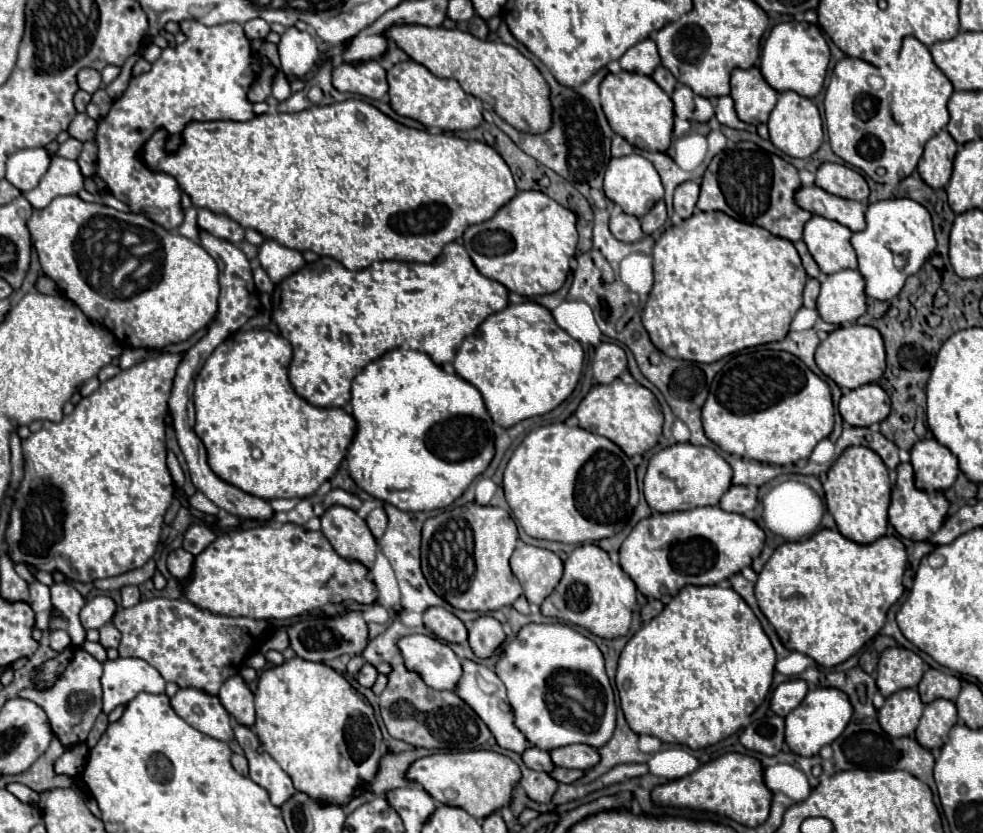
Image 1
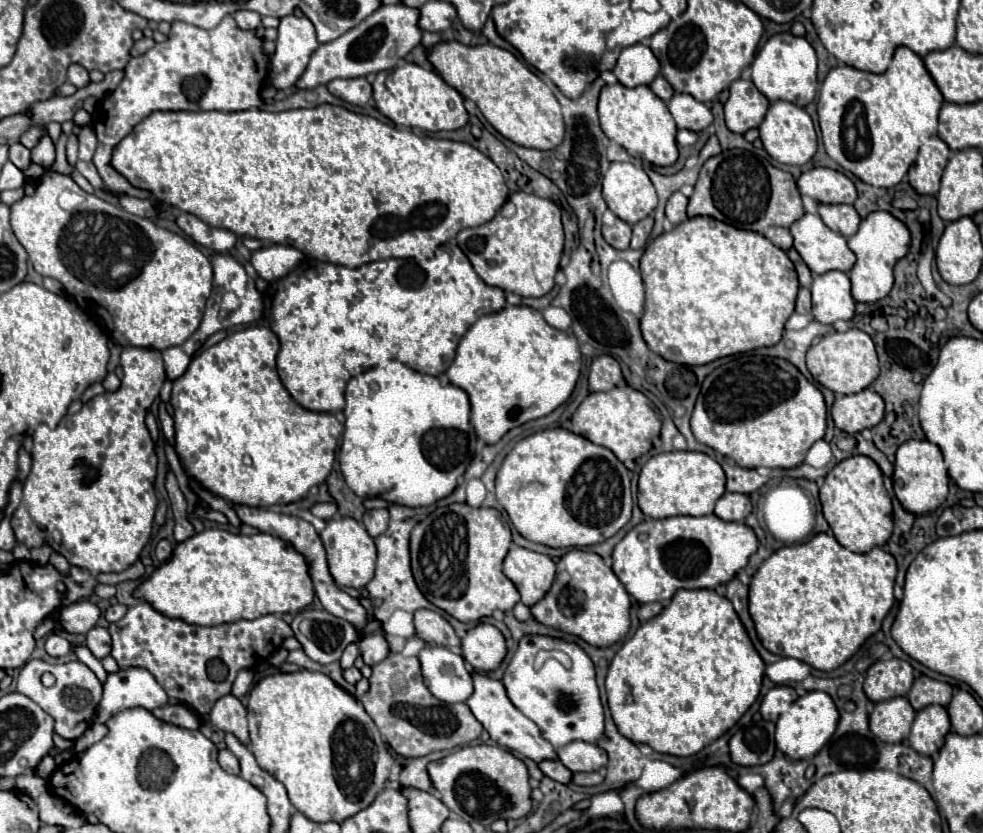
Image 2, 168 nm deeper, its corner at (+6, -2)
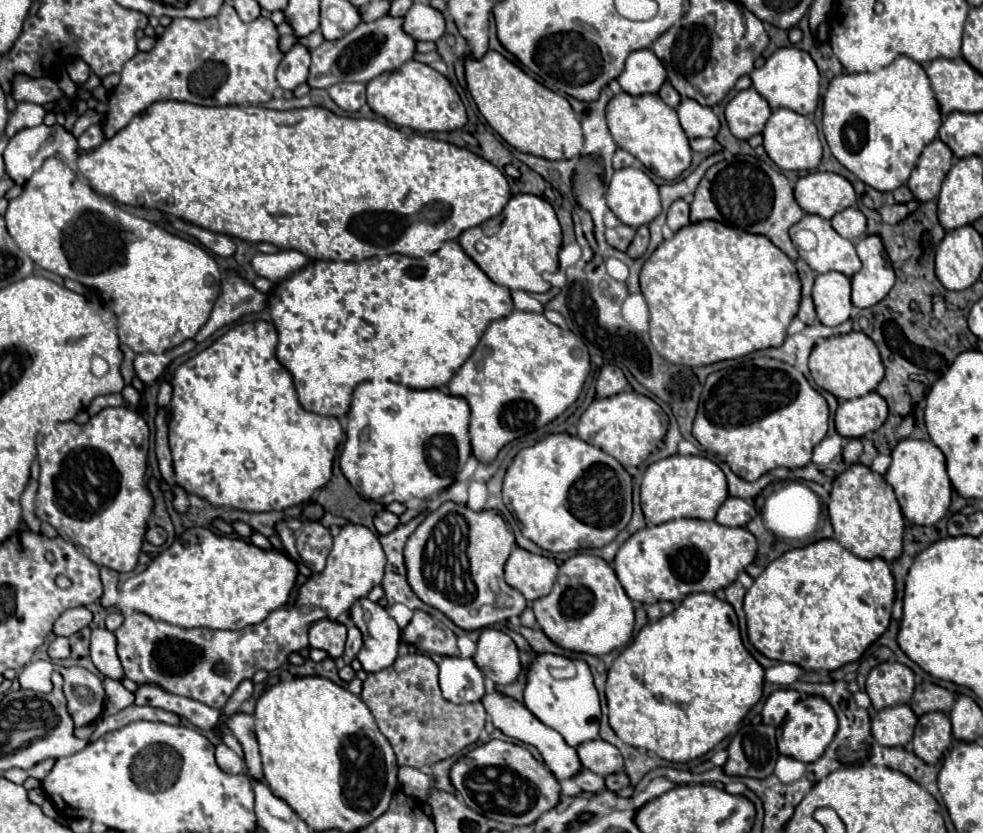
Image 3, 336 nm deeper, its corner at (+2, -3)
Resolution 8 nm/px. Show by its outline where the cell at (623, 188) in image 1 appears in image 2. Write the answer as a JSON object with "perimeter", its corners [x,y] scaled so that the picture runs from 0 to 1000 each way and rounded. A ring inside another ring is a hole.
{"perimeter":[[[622,196],[613,212],[613,239],[640,270],[662,258],[668,232],[660,210],[646,196]]]}

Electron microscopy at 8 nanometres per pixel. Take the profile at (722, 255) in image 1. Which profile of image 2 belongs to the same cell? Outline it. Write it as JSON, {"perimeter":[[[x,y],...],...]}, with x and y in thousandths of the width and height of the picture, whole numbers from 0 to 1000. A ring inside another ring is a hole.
{"perimeter":[[[703,261],[685,277],[666,285],[652,309],[652,330],[656,340],[654,407],[662,421],[693,438],[717,438],[731,429],[792,412],[797,390],[809,373],[813,349],[809,321],[797,299],[772,280],[750,275],[721,261]]]}

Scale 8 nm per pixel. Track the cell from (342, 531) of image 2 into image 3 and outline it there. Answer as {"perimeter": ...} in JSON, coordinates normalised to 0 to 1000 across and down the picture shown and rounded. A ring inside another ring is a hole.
{"perimeter":[[[351,629],[347,639],[339,648],[339,658],[333,670],[333,679],[325,689],[316,689],[308,703],[302,708],[302,720],[300,727],[294,730],[284,730],[278,732],[268,747],[249,752],[245,756],[215,756],[215,754],[182,754],[172,747],[162,747],[156,744],[148,737],[133,737],[127,742],[123,754],[117,759],[119,764],[119,785],[123,788],[123,797],[127,804],[127,812],[131,816],[137,816],[139,821],[158,821],[166,826],[168,831],[190,836],[196,840],[202,840],[215,850],[225,852],[233,836],[239,831],[239,826],[247,816],[255,816],[261,804],[282,804],[290,797],[292,788],[298,783],[304,783],[314,776],[312,759],[314,754],[333,742],[333,744],[343,744],[347,737],[355,735],[355,730],[365,720],[371,718],[379,703],[388,701],[390,696],[390,684],[392,684],[392,667],[390,658],[386,653],[384,641],[379,641],[375,634],[367,629]]]}

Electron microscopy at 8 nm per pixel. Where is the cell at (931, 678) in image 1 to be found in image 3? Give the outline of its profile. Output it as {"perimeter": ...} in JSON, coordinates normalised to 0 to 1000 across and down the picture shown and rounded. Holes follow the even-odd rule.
{"perimeter":[[[935,821],[931,826],[931,833],[929,833],[925,848],[931,855],[931,860],[939,860],[943,855],[965,857],[969,850],[969,843],[972,843],[972,836],[965,828],[961,828],[953,821]]]}

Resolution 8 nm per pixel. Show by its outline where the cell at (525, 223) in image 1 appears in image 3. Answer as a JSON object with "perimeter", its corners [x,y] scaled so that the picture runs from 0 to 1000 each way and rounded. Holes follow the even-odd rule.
{"perimeter":[[[526,233],[520,235],[518,245],[514,247],[514,252],[483,271],[473,276],[467,283],[467,293],[469,298],[475,303],[475,307],[479,307],[483,312],[483,317],[504,339],[510,343],[516,343],[518,348],[534,348],[534,351],[556,351],[561,346],[561,341],[556,336],[552,336],[552,329],[558,327],[563,329],[569,322],[569,312],[567,312],[567,303],[571,298],[571,271],[567,267],[567,259],[561,250],[558,242],[554,242],[552,238],[541,233]]]}

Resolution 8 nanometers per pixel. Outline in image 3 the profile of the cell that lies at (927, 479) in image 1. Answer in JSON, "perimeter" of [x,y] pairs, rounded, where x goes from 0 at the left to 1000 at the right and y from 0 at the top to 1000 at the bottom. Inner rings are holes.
{"perimeter":[[[917,528],[906,543],[906,559],[898,571],[910,588],[919,619],[935,631],[949,631],[955,627],[967,605],[967,579],[961,562],[959,543],[943,528]]]}

